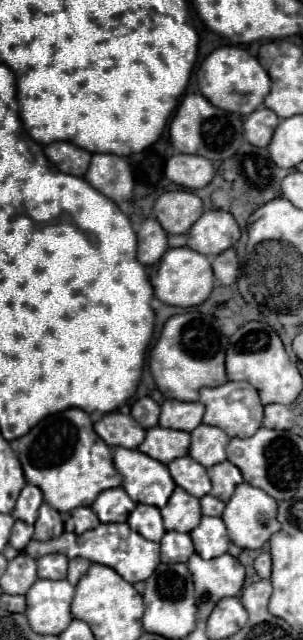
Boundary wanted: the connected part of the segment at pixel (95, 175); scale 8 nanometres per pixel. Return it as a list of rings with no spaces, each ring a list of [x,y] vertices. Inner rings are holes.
[[[93,154],[89,172],[85,174],[85,180],[105,194],[113,202],[123,202],[133,198],[133,174],[129,168],[129,162],[121,156],[109,156],[109,154]]]

